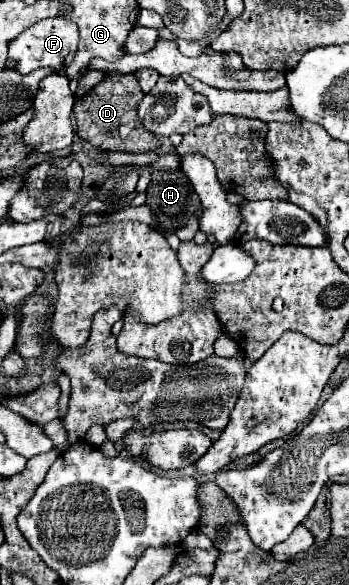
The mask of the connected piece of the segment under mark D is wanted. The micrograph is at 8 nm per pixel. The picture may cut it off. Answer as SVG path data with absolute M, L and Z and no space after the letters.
M107 74L101 86L95 86L85 98L75 102L75 132L81 140L87 140L97 150L103 152L151 152L159 148L159 140L155 134L145 130L137 116L137 106L143 100L143 90L135 78L135 74Z

